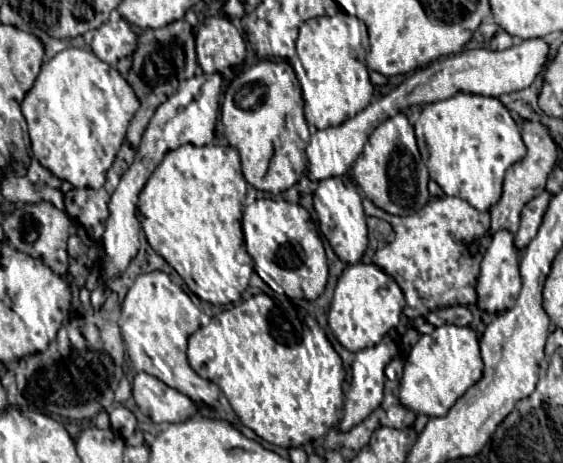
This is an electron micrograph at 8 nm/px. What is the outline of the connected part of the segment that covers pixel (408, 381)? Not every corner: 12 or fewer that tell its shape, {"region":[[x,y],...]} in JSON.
{"region":[[475,329],[421,335],[401,403],[441,417],[481,377]]}

